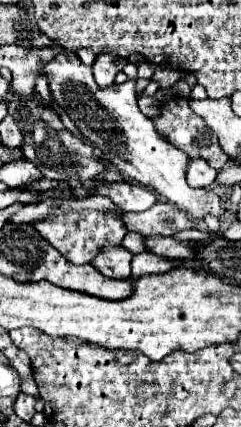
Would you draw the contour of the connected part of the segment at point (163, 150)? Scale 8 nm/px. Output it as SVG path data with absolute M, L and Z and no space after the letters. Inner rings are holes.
M63 51L53 61L49 61L45 65L45 77L59 107L65 109L65 113L73 119L83 137L97 149L97 155L103 161L119 169L129 179L151 189L153 193L165 197L191 219L203 219L205 215L219 217L225 213L225 203L217 193L211 189L193 189L187 185L185 169L189 169L191 159L185 151L165 141L165 137L155 131L151 119L141 113L137 105L135 81L129 79L121 85L99 89L91 67L83 65L71 51Z

